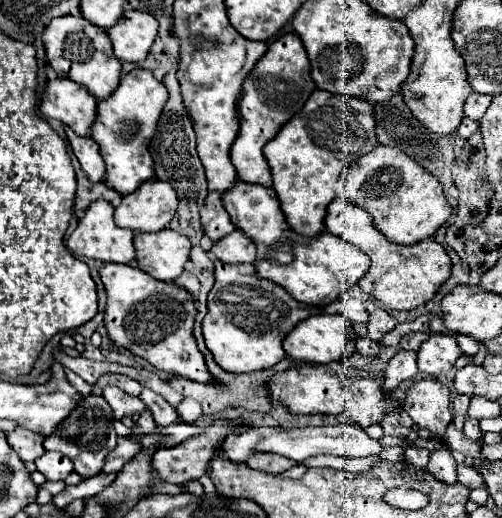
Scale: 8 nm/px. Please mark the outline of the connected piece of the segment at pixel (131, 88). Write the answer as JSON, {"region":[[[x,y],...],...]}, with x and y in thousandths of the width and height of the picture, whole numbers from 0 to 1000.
{"region":[[[267,131],[243,147],[231,178],[195,197],[195,220],[179,247],[179,263],[195,274],[211,309],[211,351],[243,378],[267,371],[283,351],[307,344],[307,313],[295,278],[311,255],[311,236],[335,193],[331,166],[307,151],[299,135]]]}

